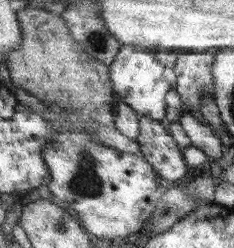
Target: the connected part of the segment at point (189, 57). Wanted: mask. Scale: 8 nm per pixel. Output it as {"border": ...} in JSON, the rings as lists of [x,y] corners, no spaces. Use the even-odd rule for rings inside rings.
{"border":[[[218,50],[209,52],[179,51],[174,67],[176,82],[173,85],[180,95],[183,109],[189,111],[202,122],[205,122],[201,110],[204,91],[213,93],[215,89],[213,64]]]}

